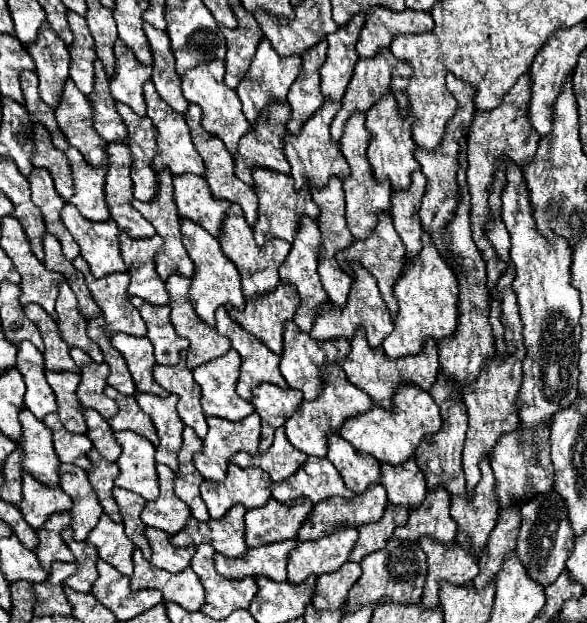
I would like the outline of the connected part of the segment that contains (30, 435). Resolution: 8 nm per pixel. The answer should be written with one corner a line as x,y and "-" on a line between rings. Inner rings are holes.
19,411
19,423
23,427
19,447
23,449
23,471
45,485
59,485
59,459
53,451
51,431
31,415
31,411

